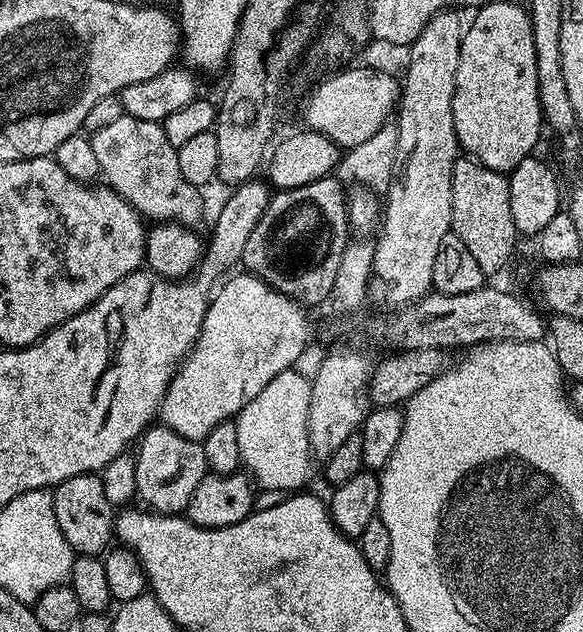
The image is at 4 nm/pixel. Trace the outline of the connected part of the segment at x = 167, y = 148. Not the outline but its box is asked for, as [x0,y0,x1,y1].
[90,114,203,227]

